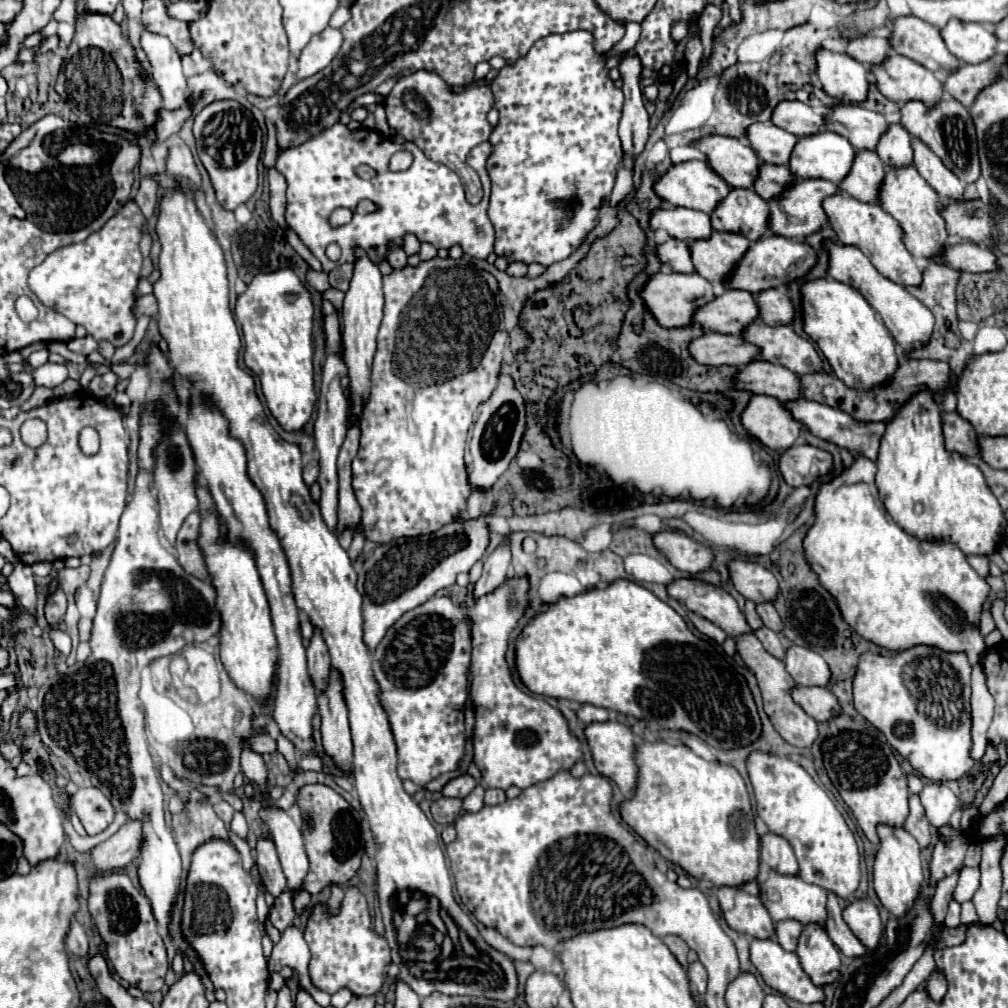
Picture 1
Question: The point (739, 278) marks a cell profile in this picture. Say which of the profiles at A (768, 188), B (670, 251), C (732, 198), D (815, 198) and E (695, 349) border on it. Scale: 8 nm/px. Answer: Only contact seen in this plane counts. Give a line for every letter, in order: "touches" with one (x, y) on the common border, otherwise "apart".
A: apart
B: apart
C: touches (759, 237)
D: touches (785, 236)
E: apart

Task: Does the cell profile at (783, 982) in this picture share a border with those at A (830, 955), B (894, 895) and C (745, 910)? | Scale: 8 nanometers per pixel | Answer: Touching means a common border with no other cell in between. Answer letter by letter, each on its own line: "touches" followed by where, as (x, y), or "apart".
A: touches (805, 971)
B: apart
C: touches (762, 938)

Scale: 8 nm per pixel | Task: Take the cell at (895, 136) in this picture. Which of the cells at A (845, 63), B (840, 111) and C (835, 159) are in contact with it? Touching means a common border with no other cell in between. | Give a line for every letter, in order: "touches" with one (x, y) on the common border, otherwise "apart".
A: apart
B: touches (881, 135)
C: apart

